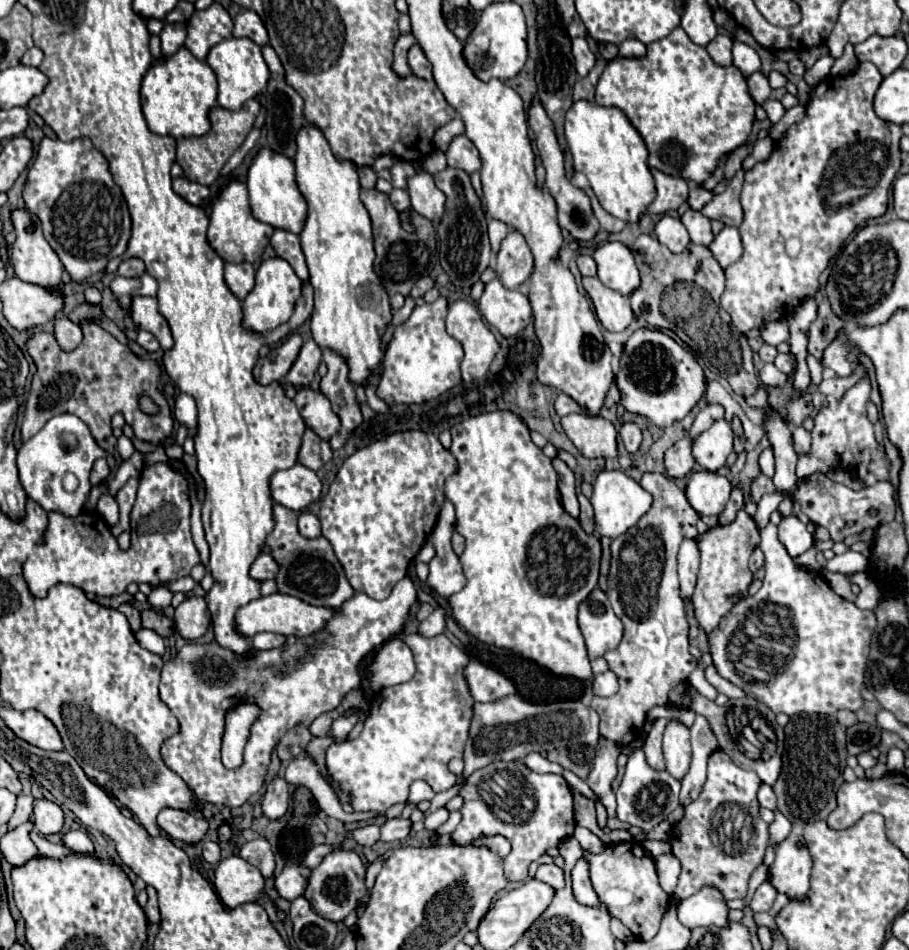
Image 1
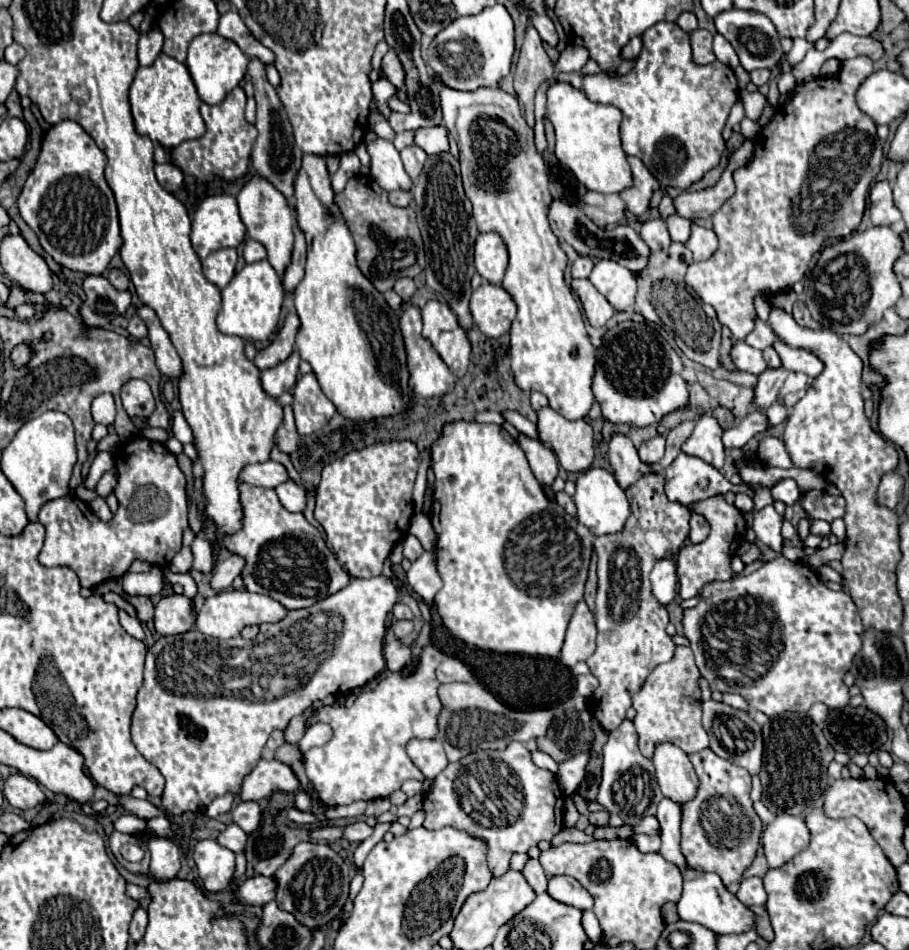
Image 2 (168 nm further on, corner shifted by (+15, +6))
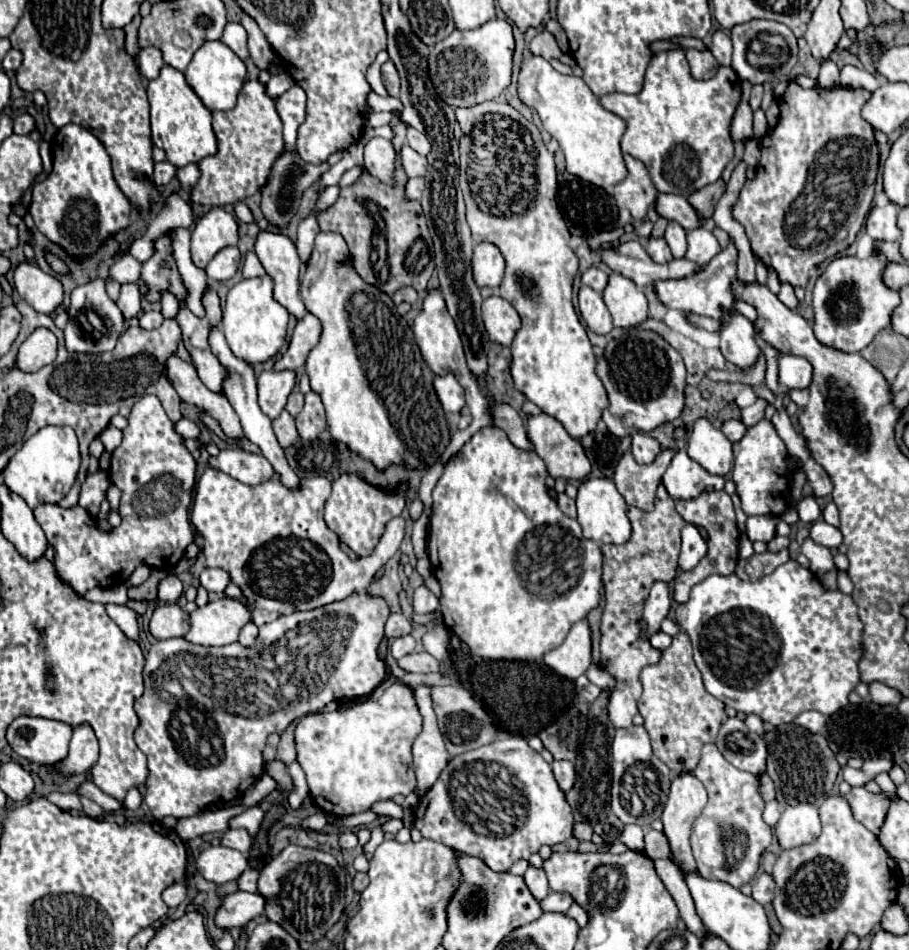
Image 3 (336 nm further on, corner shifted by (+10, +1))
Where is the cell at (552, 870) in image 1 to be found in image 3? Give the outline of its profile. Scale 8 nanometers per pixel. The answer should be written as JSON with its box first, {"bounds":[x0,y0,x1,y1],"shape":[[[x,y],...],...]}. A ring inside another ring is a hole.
{"bounds":[523,867,549,901],"shape":[[[529,867],[523,875],[529,891],[533,893],[533,897],[537,901],[545,899],[547,893],[549,893],[549,885],[547,885],[547,877],[545,877],[545,871],[543,869],[537,869],[537,867]]]}

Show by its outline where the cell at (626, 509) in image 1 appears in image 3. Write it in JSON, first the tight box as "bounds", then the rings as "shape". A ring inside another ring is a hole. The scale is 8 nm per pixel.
{"bounds":[577,479,631,543],"shape":[[[585,479],[577,493],[577,521],[583,527],[583,535],[595,543],[627,543],[631,535],[631,523],[627,517],[627,503],[617,491],[611,479]]]}

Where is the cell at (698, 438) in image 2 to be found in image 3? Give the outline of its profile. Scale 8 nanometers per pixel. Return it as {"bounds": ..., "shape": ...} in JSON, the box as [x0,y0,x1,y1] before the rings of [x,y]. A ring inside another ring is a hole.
{"bounds":[687,417,733,475],"shape":[[[705,417],[697,419],[693,425],[687,455],[713,475],[727,475],[733,467],[731,441]]]}

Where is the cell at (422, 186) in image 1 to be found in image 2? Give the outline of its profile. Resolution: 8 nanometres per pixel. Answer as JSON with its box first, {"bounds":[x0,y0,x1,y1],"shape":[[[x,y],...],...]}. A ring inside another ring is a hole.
{"bounds":[362,138,412,190],"shape":[[[374,138],[362,142],[370,154],[370,176],[386,190],[408,190],[412,188],[412,180],[408,178],[400,154],[390,140]]]}

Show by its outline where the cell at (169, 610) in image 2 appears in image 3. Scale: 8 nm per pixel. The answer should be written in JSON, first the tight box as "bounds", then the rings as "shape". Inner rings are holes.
{"bounds":[149,603,189,639],"shape":[[[163,603],[155,609],[149,631],[155,639],[183,637],[189,631],[189,613],[183,611],[177,603]]]}

